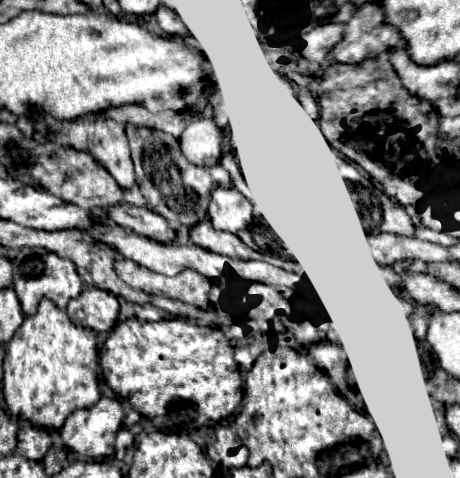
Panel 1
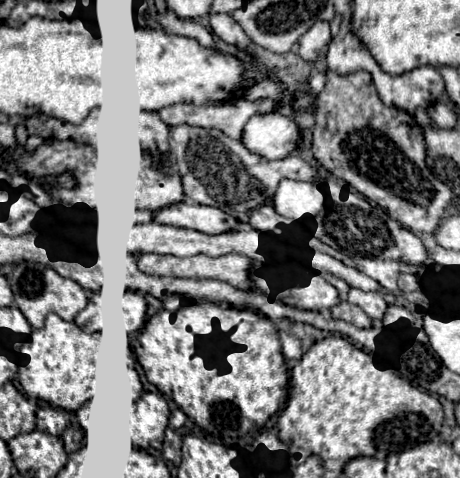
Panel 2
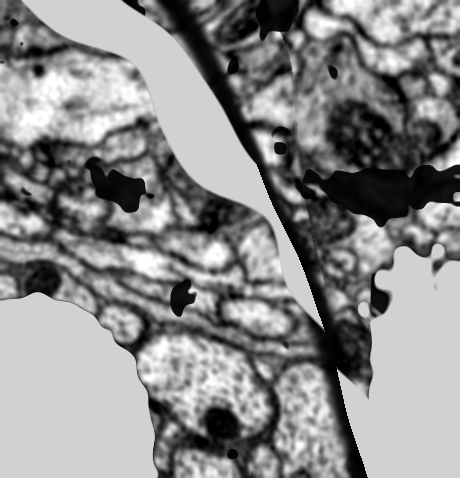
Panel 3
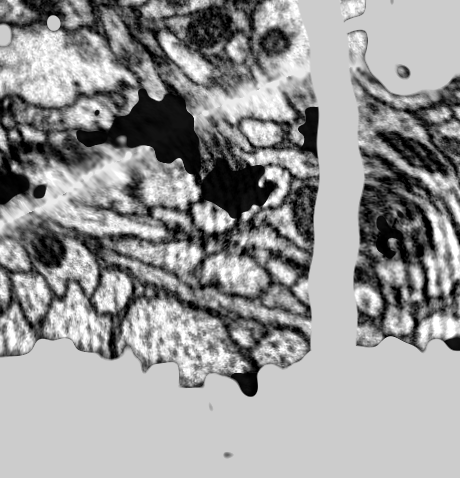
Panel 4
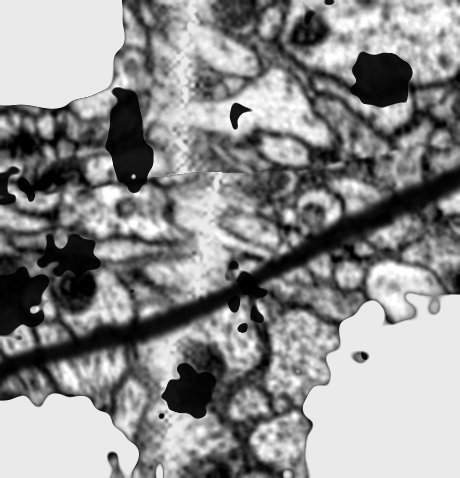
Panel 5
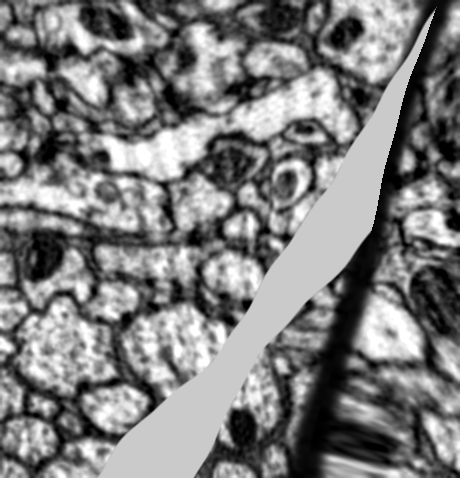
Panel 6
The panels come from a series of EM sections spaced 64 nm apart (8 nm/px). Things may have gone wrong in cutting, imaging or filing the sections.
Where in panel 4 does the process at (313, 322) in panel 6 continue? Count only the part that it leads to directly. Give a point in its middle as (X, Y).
(279, 297)

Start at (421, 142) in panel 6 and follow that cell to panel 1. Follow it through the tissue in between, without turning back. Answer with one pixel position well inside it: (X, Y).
(450, 107)

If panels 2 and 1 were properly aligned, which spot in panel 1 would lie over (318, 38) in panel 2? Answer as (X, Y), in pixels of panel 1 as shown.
(320, 39)

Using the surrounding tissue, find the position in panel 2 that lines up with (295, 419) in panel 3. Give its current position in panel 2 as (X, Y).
(307, 402)

